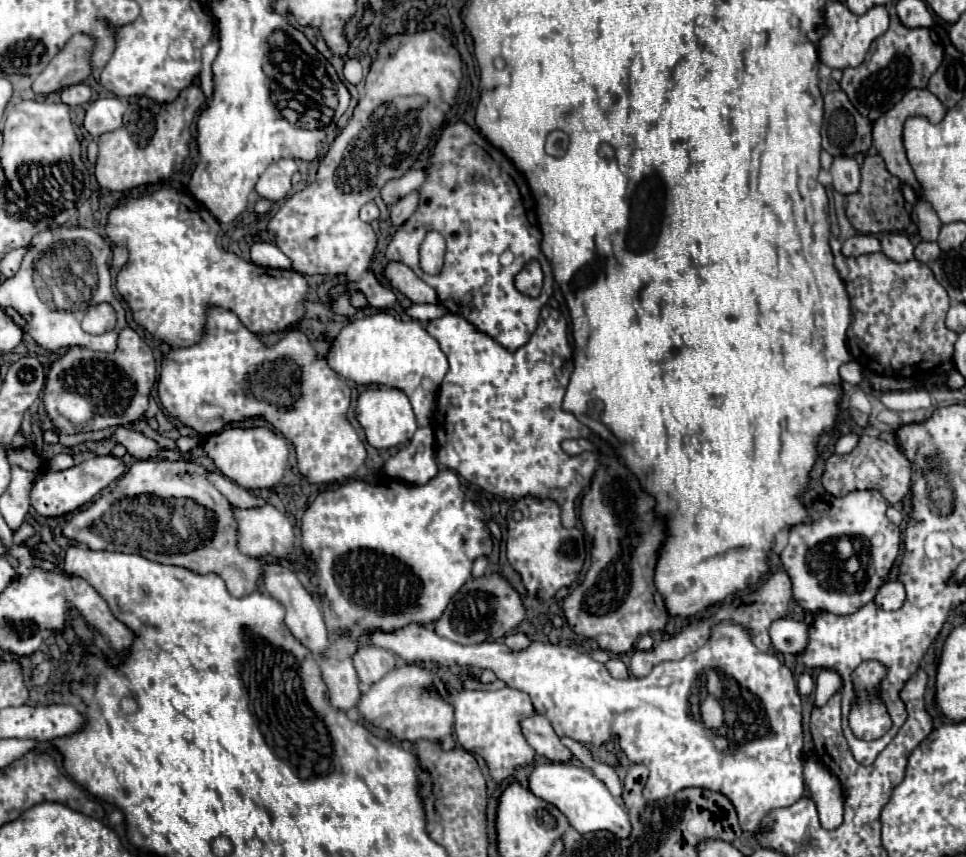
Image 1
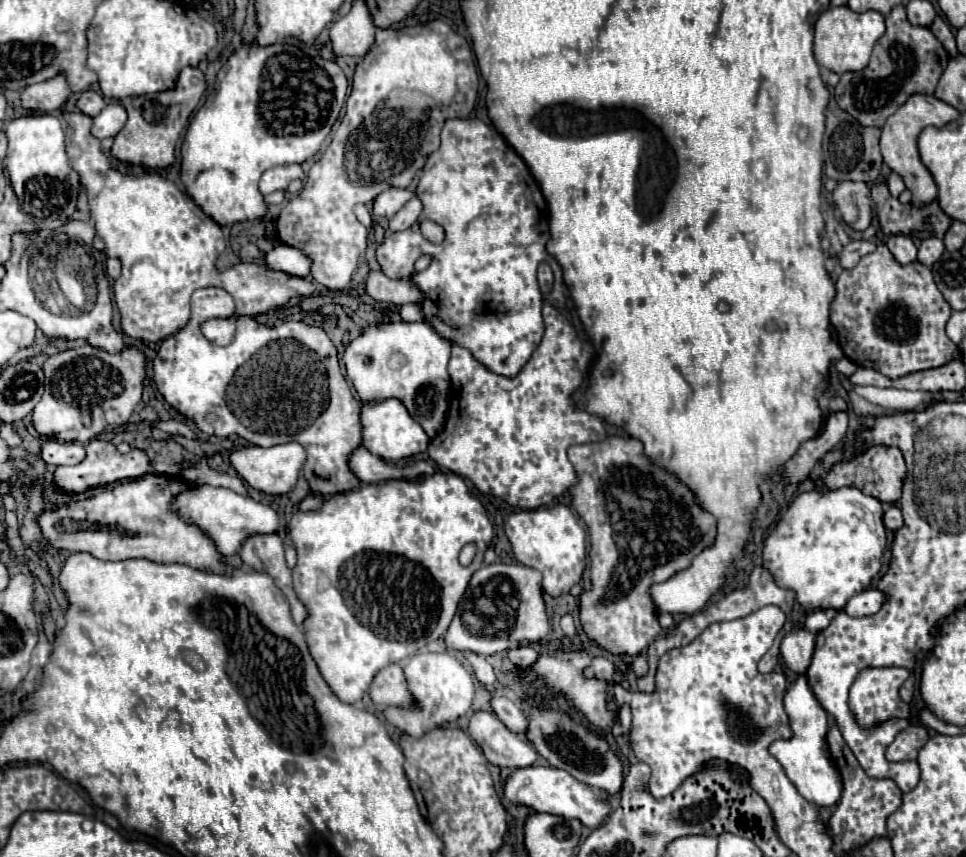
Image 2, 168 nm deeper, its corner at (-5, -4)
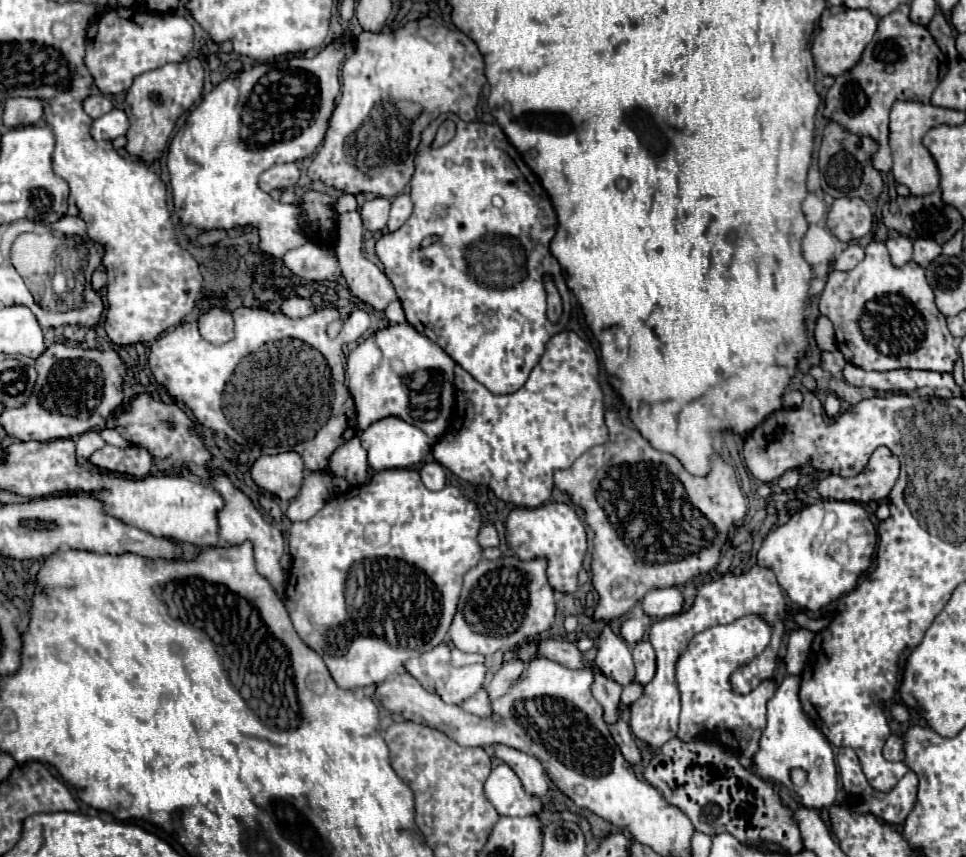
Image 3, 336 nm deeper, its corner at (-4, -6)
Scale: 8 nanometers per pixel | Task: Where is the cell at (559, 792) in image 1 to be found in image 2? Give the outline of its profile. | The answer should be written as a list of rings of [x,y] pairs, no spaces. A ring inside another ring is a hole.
[[[557,767],[515,769],[511,773],[511,777],[505,781],[505,797],[509,801],[521,803],[521,805],[529,807],[531,811],[561,815],[565,819],[579,819],[589,829],[597,829],[599,825],[603,825],[611,813],[609,799],[599,797],[595,793],[599,793],[599,791]]]

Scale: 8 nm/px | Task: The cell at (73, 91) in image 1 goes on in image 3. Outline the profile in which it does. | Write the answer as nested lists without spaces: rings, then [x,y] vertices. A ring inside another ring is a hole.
[[[92,95],[84,101],[84,111],[92,117],[92,119],[98,119],[102,115],[106,115],[108,111],[112,111],[112,103],[108,97],[104,95]]]

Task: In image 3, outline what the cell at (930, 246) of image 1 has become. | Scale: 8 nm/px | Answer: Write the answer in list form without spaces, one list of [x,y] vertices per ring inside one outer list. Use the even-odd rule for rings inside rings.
[[[932,239],[914,241],[914,261],[920,267],[928,267],[932,263],[932,259],[936,259],[940,253],[942,253],[942,247]]]

